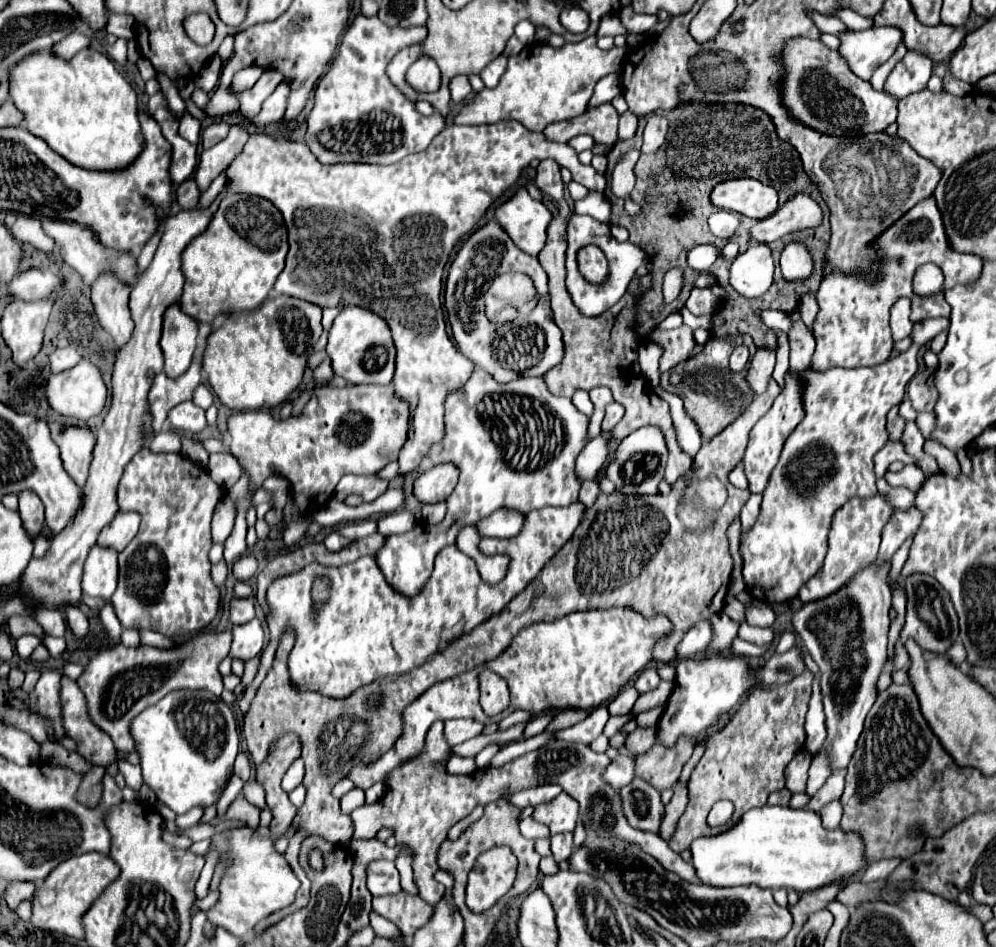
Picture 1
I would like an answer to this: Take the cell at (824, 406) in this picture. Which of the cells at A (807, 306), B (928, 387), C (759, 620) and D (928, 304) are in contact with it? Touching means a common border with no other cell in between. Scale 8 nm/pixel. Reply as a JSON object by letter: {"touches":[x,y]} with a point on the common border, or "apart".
{"A":{"touches":[801,320]},"B":{"touches":[909,382]},"C":{"touches":[766,602]},"D":{"touches":[840,365]}}

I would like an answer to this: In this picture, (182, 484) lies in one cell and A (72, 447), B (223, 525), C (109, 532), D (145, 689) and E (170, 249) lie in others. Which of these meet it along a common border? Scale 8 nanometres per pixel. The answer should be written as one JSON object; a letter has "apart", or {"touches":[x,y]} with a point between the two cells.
{"A":"apart","B":{"touches":[213,516]},"C":{"touches":[138,527]},"D":{"touches":[196,633]},"E":{"touches":[122,475]}}

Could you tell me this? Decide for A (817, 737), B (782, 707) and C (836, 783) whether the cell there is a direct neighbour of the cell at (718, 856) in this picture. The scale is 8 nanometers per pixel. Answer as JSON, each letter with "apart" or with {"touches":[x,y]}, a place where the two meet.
{"A":"apart","B":{"touches":[726,830]},"C":{"touches":[813,810]}}

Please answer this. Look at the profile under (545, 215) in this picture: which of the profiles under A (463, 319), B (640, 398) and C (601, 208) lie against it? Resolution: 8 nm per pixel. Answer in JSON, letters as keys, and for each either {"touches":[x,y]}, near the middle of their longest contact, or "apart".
{"A":{"touches":[512,240]},"B":{"touches":[546,238]},"C":"apart"}

